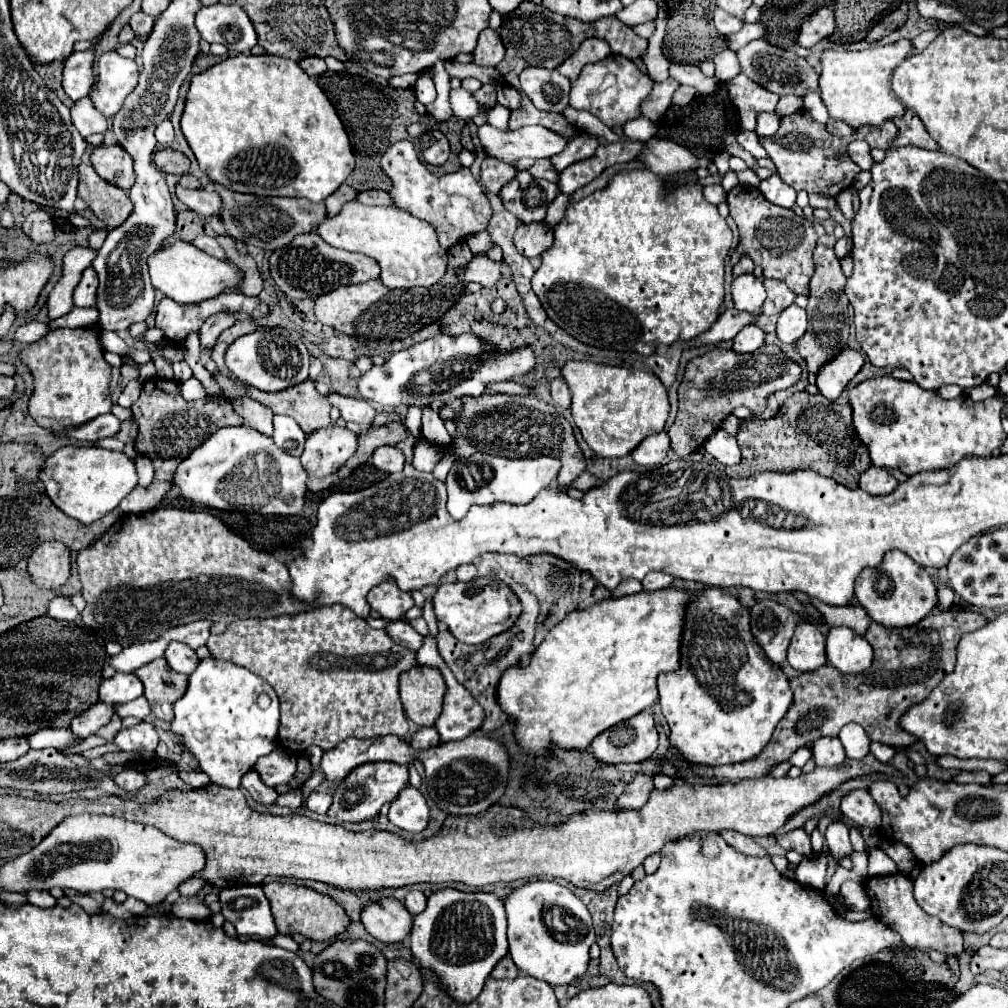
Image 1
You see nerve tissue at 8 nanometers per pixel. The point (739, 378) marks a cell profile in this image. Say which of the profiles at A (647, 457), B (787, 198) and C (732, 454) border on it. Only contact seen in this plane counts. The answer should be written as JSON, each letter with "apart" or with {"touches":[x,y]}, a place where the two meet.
{"A":{"touches":[668,437]},"B":"apart","C":{"touches":[710,435]}}

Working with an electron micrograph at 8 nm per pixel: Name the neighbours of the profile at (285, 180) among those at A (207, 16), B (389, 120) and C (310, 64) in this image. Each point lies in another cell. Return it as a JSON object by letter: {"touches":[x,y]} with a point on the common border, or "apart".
{"A":{"touches":[241,53]},"B":{"touches":[342,125]},"C":{"touches":[305,71]}}

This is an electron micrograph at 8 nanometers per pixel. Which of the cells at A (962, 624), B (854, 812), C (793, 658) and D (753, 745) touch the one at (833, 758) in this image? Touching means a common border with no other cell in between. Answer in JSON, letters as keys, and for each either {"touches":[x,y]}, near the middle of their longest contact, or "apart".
{"A":{"touches":[825,736]},"B":"apart","C":"apart","D":"apart"}

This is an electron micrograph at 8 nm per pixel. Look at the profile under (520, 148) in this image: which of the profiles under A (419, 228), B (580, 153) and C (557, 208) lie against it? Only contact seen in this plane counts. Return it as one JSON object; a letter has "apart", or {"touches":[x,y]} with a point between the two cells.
{"A":"apart","B":{"touches":[560,150]},"C":"apart"}

